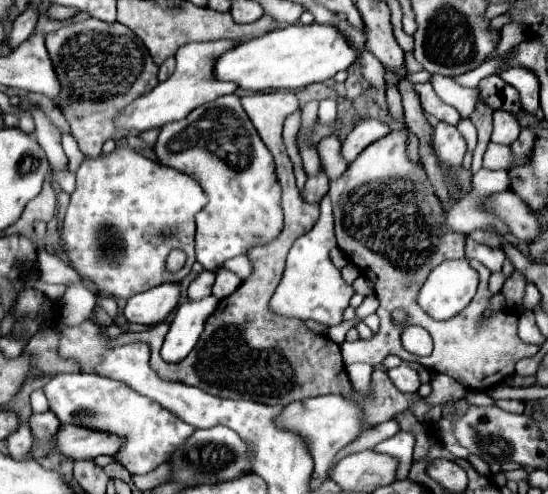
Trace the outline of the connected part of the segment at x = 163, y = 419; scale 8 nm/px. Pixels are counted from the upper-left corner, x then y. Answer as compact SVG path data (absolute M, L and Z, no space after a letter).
M57 374L49 380L43 392L49 400L51 412L55 412L61 424L77 424L121 436L125 442L115 458L133 476L155 470L165 462L165 458L169 458L175 446L185 442L195 430L191 424L179 420L151 398L135 394L135 390L131 390L127 384L99 374Z

